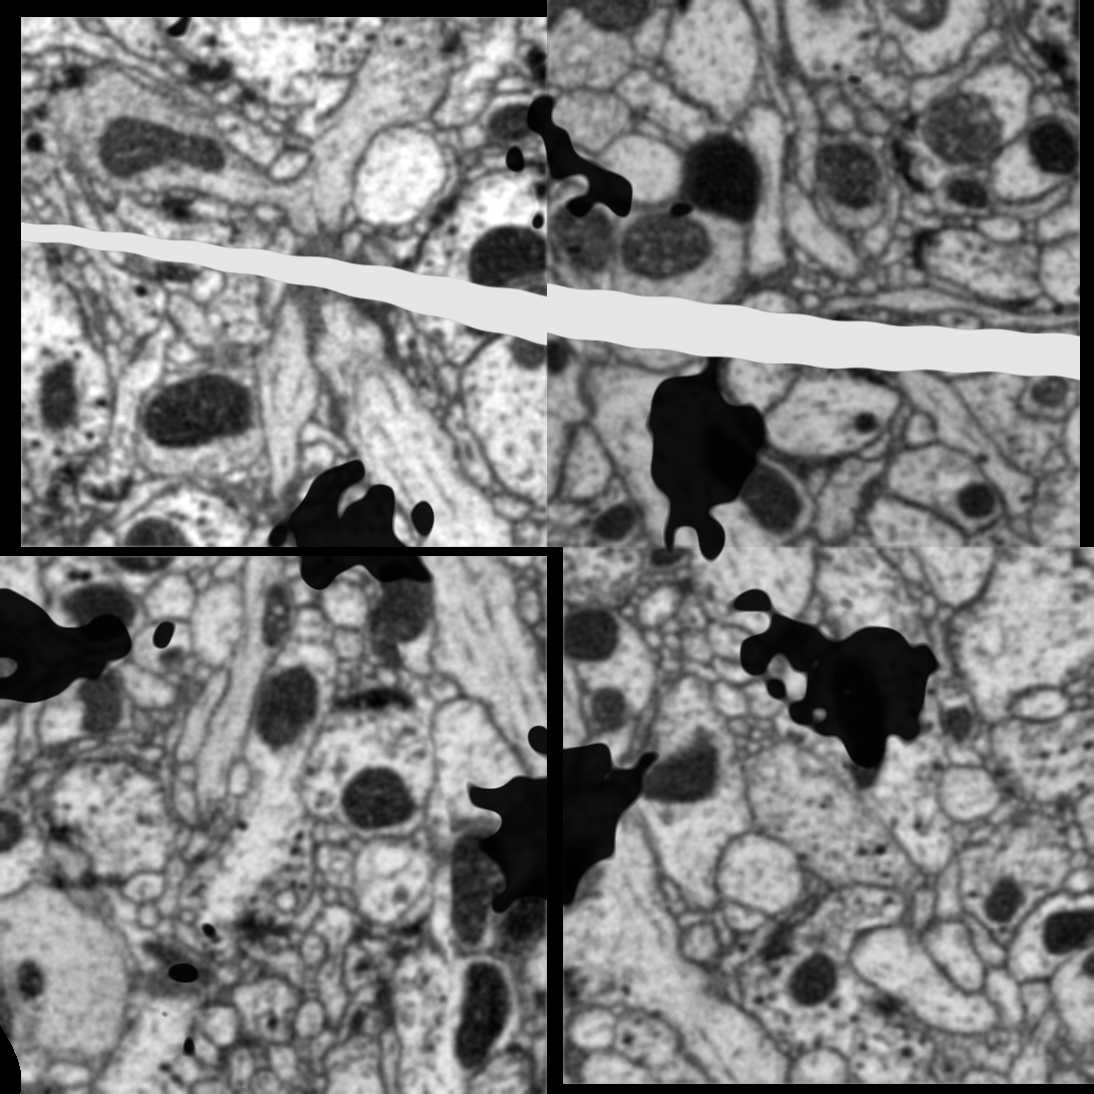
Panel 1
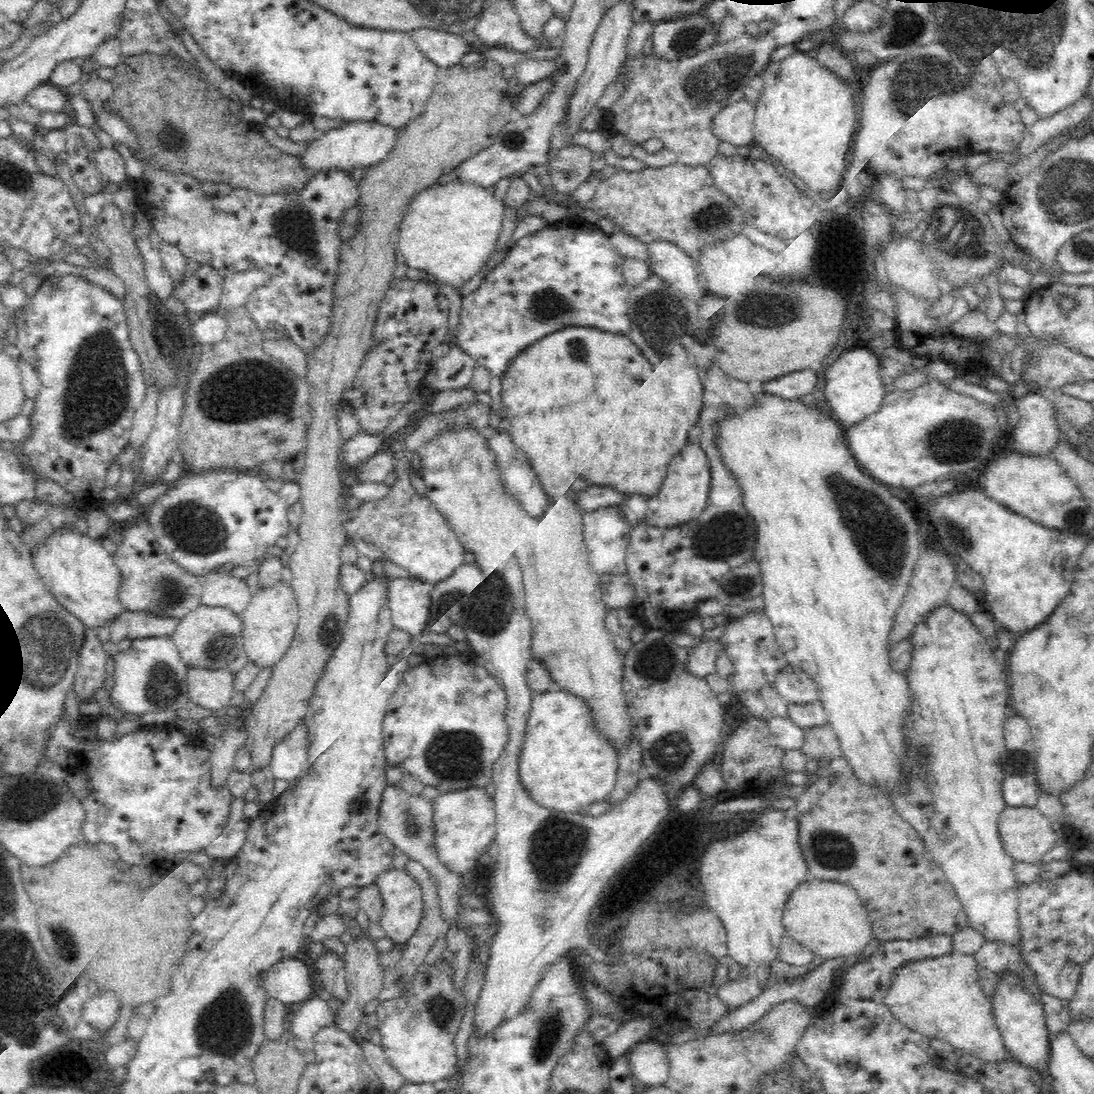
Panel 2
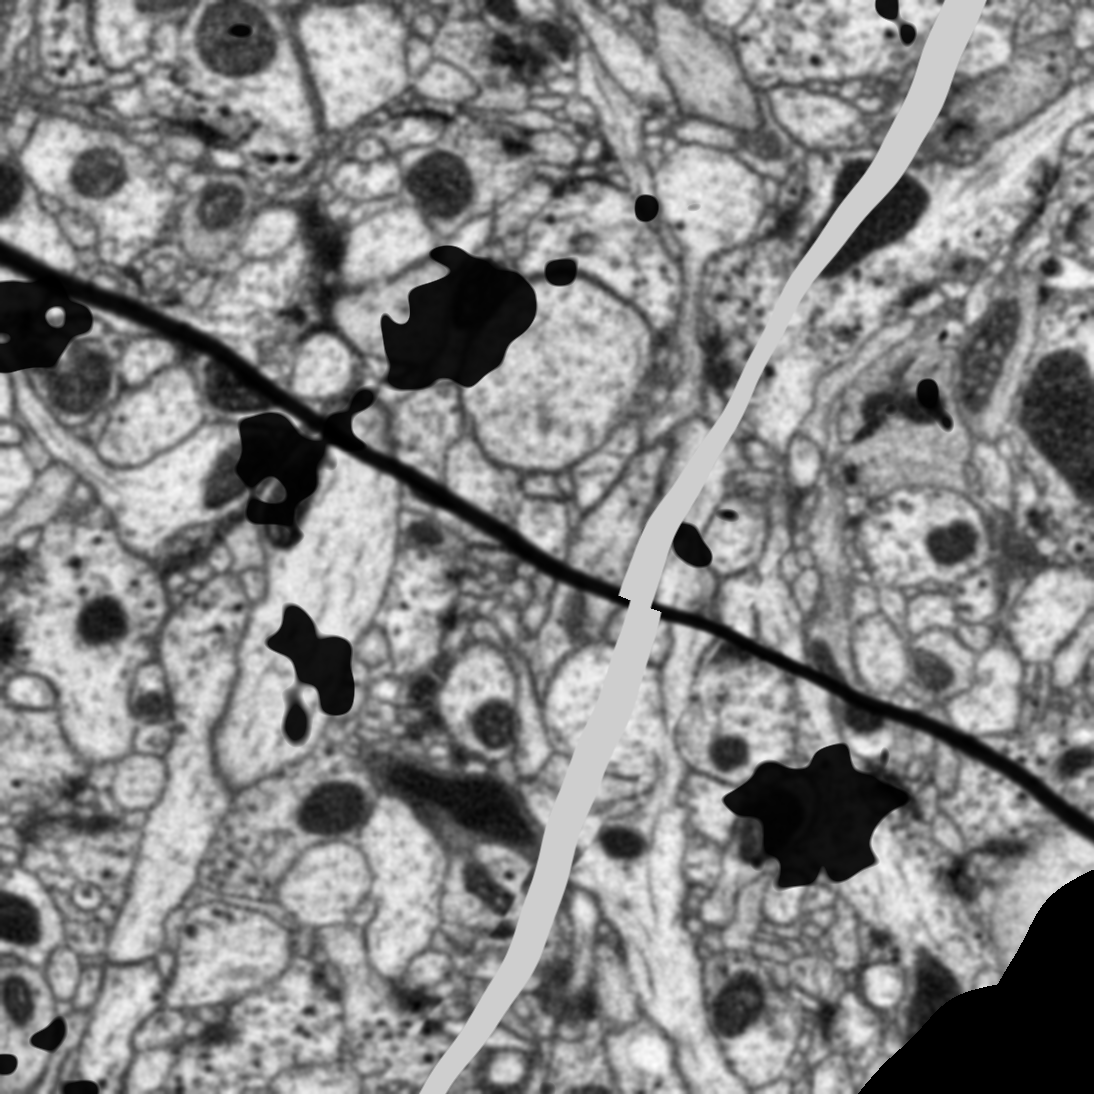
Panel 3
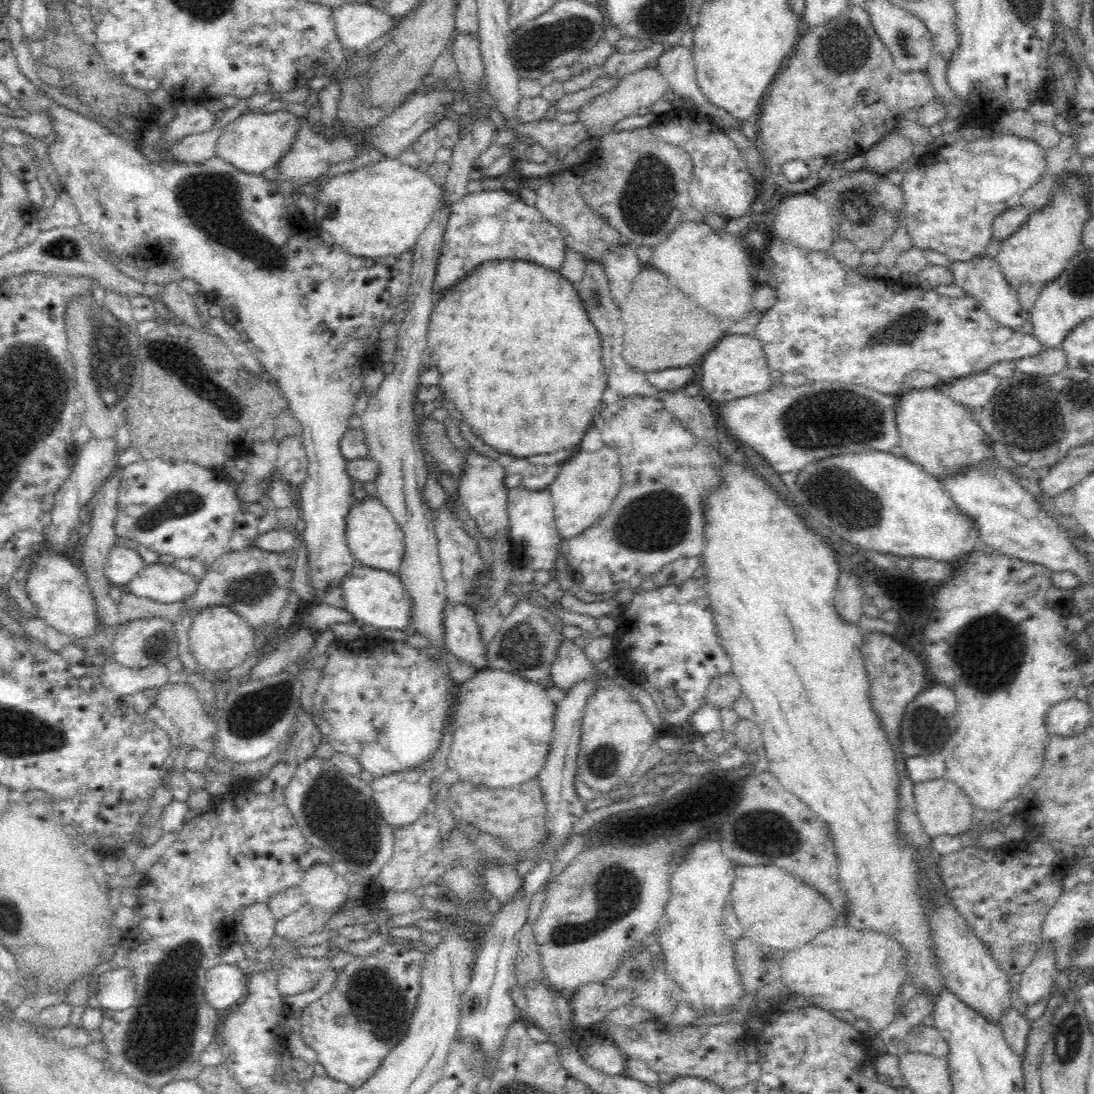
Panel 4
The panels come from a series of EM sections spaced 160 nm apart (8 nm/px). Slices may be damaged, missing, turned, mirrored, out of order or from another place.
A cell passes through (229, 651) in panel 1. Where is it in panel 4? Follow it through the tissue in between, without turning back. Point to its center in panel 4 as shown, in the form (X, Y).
(220, 641)

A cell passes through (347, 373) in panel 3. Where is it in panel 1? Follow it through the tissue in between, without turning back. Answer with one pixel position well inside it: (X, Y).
(758, 374)

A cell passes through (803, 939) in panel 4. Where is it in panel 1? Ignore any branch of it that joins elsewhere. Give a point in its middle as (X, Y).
(762, 873)

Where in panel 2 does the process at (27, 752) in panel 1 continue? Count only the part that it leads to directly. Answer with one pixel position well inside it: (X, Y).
(93, 658)

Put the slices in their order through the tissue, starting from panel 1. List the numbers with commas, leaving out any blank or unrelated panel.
1, 2, 3, 4

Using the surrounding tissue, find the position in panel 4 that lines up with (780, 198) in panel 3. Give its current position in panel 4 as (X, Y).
(306, 207)

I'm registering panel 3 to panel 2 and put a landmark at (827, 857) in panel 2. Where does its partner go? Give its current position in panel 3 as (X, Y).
(337, 816)

